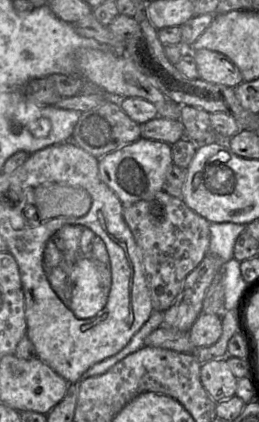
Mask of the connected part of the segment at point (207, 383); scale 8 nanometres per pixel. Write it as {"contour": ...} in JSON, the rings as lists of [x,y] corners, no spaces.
{"contour":[[[226,358],[202,364],[200,379],[209,396],[217,403],[236,395],[238,379],[231,372]]]}

